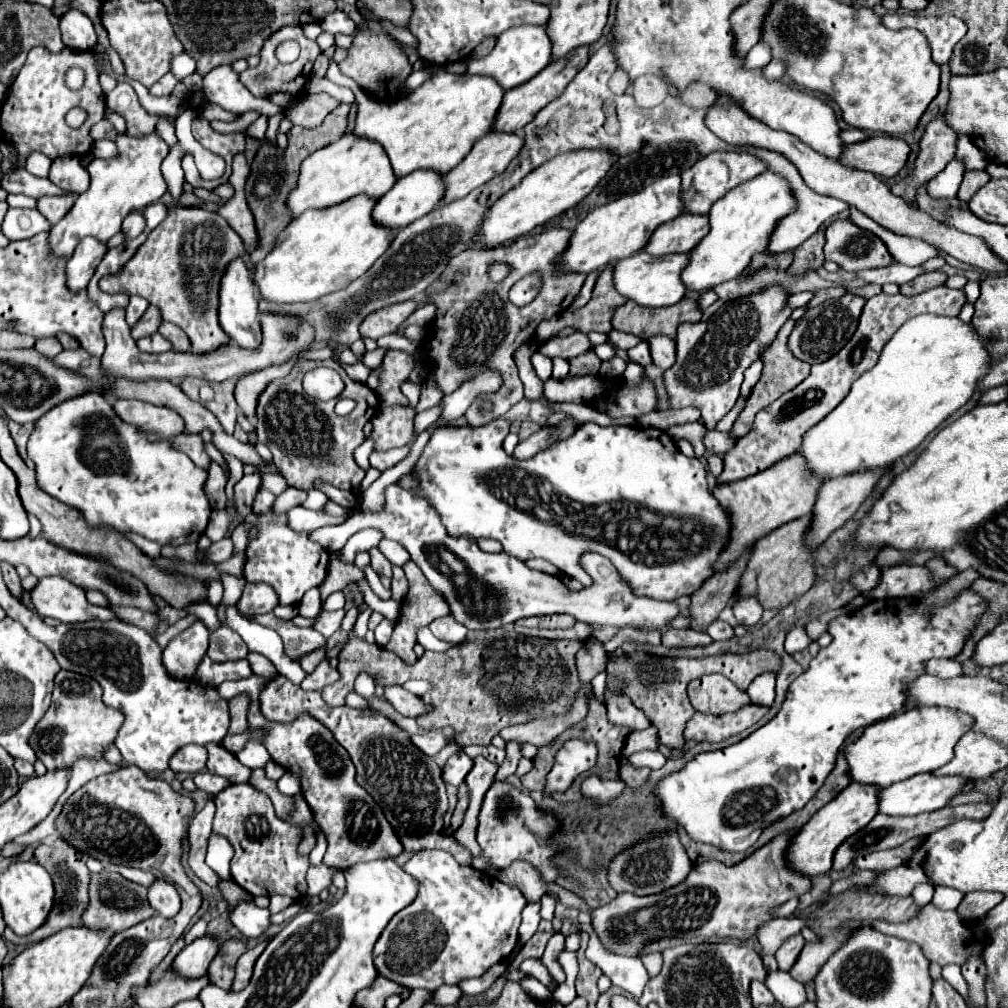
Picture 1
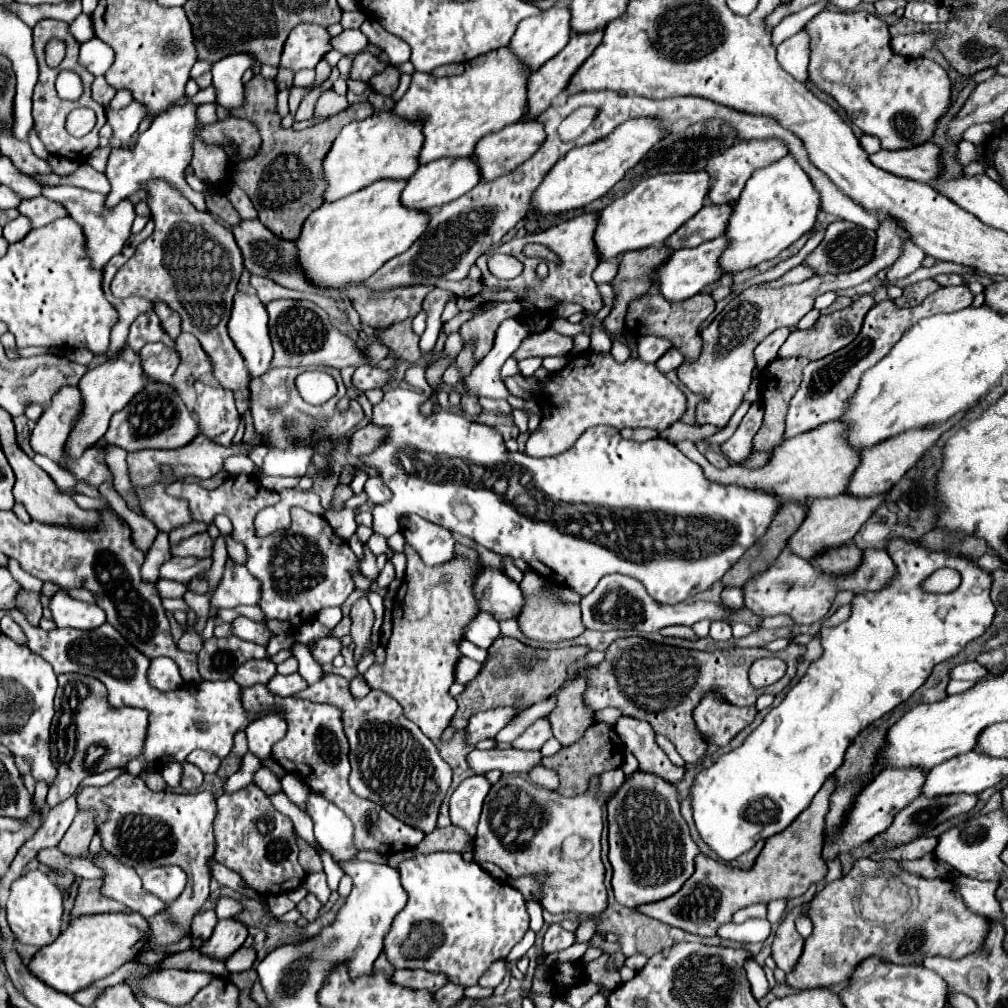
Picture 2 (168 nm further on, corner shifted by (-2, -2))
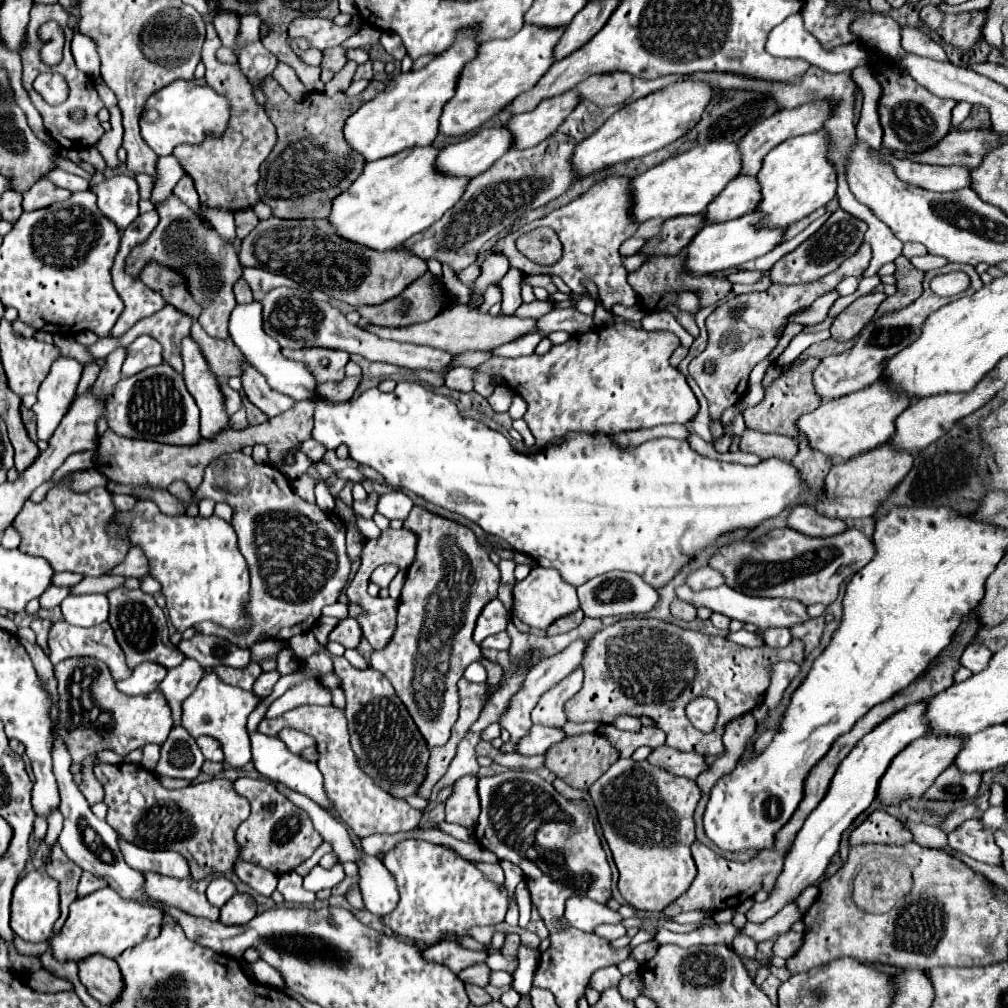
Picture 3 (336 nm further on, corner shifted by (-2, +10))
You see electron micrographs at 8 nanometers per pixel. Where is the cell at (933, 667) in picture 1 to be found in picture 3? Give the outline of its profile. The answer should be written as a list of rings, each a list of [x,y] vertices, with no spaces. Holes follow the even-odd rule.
[[[970,642],[970,646],[962,652],[960,664],[976,674],[976,672],[980,672],[980,670],[984,670],[988,666],[990,658],[992,658],[992,652],[986,646],[982,646],[978,642]]]

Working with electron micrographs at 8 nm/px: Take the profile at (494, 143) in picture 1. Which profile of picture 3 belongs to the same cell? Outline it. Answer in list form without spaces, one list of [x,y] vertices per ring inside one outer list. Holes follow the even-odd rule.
[[[568,90],[560,96],[540,102],[532,112],[512,116],[508,128],[514,134],[514,148],[530,148],[546,140],[578,106],[580,94]]]

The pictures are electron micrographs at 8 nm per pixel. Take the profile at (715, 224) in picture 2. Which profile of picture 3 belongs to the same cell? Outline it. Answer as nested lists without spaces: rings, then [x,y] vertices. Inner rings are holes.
[[[738,176],[734,178],[708,206],[704,212],[708,222],[724,222],[724,220],[734,220],[740,218],[752,210],[756,210],[760,204],[760,184],[756,176]]]

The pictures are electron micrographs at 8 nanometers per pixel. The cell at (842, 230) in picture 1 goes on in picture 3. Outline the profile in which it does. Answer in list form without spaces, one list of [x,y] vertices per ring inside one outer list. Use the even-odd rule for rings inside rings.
[[[836,210],[816,234],[812,234],[806,242],[802,242],[790,254],[782,256],[772,266],[772,270],[768,272],[770,282],[772,284],[806,284],[806,282],[820,280],[822,276],[834,272],[840,266],[840,262],[844,262],[846,258],[850,258],[858,250],[858,246],[864,240],[866,228],[868,226],[864,226],[862,220],[854,218],[852,214],[848,214],[844,210]]]

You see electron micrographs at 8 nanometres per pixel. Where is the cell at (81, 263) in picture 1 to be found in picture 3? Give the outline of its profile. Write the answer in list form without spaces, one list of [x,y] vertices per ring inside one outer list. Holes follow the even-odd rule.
[[[112,176],[94,186],[100,210],[112,218],[118,230],[130,226],[138,216],[138,184],[132,176]]]

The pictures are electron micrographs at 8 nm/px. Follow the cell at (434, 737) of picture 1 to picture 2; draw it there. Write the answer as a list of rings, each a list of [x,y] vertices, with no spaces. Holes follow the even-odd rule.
[[[496,708],[488,712],[478,712],[470,718],[464,734],[466,744],[476,744],[484,738],[494,738],[500,728],[506,726],[508,720],[512,720],[518,712],[514,708]]]

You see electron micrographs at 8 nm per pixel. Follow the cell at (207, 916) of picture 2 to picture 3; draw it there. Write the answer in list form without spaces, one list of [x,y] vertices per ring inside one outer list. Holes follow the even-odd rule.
[[[144,872],[144,894],[156,902],[174,906],[196,918],[208,918],[212,922],[220,918],[220,910],[212,906],[204,894],[194,892],[188,880],[176,880],[156,872]]]

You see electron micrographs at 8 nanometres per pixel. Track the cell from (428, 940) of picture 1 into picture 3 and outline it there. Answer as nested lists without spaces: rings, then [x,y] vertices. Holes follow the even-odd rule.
[[[400,840],[384,854],[384,866],[394,876],[400,892],[400,902],[394,912],[384,916],[384,924],[402,938],[434,944],[442,940],[444,932],[452,930],[466,936],[468,928],[492,926],[506,916],[506,888],[498,888],[486,880],[472,862],[456,856],[446,846],[424,840]]]

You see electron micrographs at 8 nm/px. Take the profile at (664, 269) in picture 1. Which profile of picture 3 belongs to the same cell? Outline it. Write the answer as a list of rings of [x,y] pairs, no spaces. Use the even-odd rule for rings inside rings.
[[[754,212],[754,214],[740,216],[736,220],[706,224],[696,234],[692,244],[686,248],[686,256],[688,256],[686,268],[688,268],[688,272],[692,272],[692,274],[712,274],[712,272],[720,272],[720,270],[728,270],[732,266],[740,266],[748,260],[760,258],[760,256],[768,254],[770,250],[774,250],[782,242],[782,238],[786,234],[786,228],[780,228],[780,230],[778,228],[768,228],[768,226],[762,224],[762,218],[764,218],[764,214]]]

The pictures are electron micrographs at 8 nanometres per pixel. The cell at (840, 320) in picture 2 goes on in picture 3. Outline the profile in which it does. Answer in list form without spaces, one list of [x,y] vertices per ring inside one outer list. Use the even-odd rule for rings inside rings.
[[[872,292],[868,296],[860,296],[858,300],[854,300],[832,324],[830,334],[834,340],[852,340],[874,316],[874,312],[878,310],[878,306],[886,300],[886,294],[878,294]]]

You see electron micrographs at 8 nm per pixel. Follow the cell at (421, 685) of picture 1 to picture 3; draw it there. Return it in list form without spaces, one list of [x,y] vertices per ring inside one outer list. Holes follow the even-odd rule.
[[[473,662],[466,668],[464,678],[470,682],[486,682],[486,668],[480,662]]]

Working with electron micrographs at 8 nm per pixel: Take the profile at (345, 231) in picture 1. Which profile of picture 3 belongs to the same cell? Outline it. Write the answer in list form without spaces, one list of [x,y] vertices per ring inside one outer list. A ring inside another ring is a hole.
[[[416,146],[402,150],[402,154],[368,162],[360,178],[332,202],[330,222],[338,234],[374,250],[390,250],[440,220],[446,210],[460,202],[470,178],[440,174],[436,170],[438,152],[440,148],[436,146]]]

